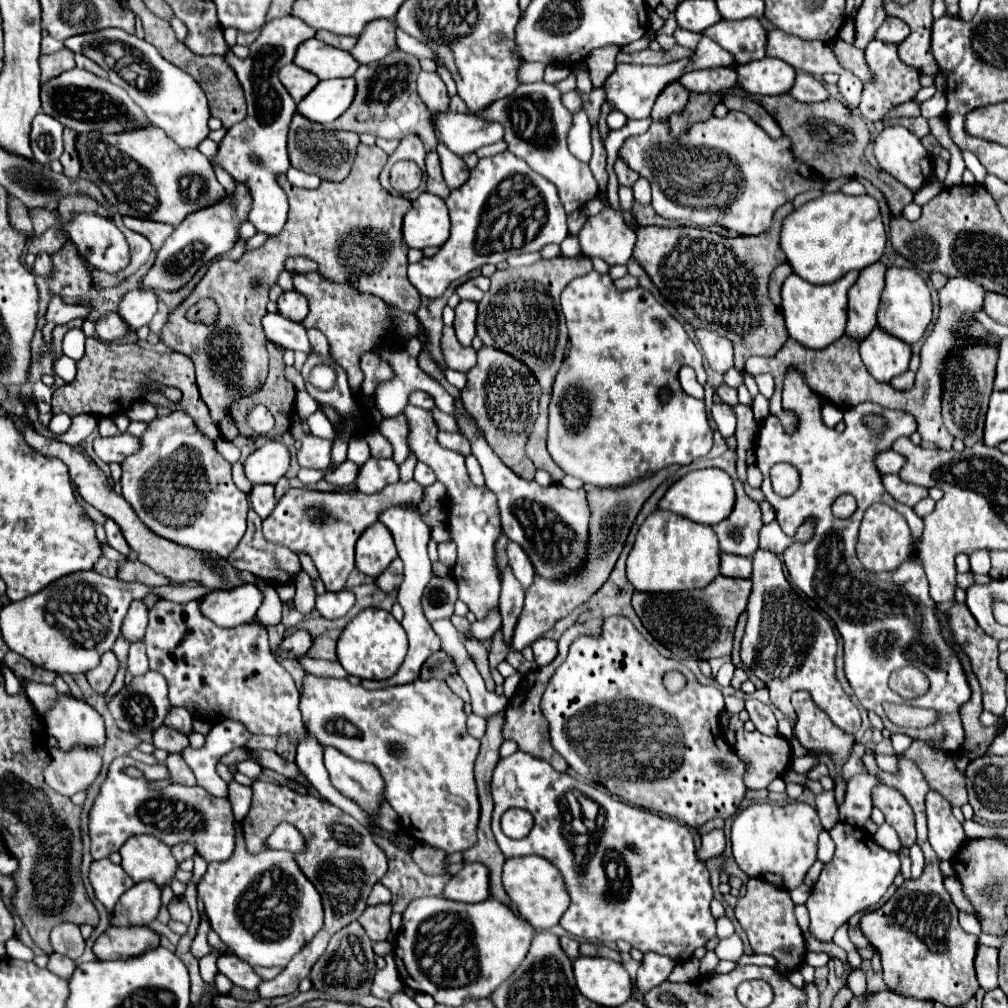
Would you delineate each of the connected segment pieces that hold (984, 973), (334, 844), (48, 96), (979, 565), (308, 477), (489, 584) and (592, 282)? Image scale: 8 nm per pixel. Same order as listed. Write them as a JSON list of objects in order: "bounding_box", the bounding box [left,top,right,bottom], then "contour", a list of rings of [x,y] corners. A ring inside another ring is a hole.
[{"bounding_box":[975,944,997,992],"contour":[[[977,944],[977,954],[975,954],[975,972],[977,972],[977,980],[979,986],[989,992],[993,988],[997,988],[997,948],[985,946],[985,944]]]},{"bounding_box":[241,780,387,998],"contour":[[[255,780],[253,782],[251,810],[241,822],[247,850],[251,854],[259,854],[259,852],[269,850],[267,836],[281,822],[293,824],[305,838],[305,848],[301,852],[295,852],[293,858],[299,864],[301,872],[313,882],[313,886],[317,888],[317,892],[323,898],[325,926],[287,964],[287,968],[279,976],[275,976],[269,982],[261,982],[257,986],[257,992],[261,998],[275,998],[275,996],[287,996],[287,994],[297,992],[299,982],[309,976],[309,968],[317,962],[317,958],[325,950],[325,944],[329,942],[329,938],[363,914],[363,910],[367,908],[367,898],[371,894],[373,884],[379,882],[387,872],[387,856],[373,842],[371,832],[365,826],[361,826],[353,816],[345,814],[343,810],[329,804],[327,800],[315,798],[313,794],[303,796],[287,786]]]},{"bounding_box":[41,68,149,132],"contour":[[[79,68],[65,70],[41,84],[41,110],[75,132],[123,132],[149,124],[123,88]]]},{"bounding_box":[969,549,989,575],"contour":[[[985,549],[977,550],[969,555],[970,569],[972,572],[981,575],[988,575],[989,568],[989,552]]]},{"bounding_box":[297,465,337,485],"contour":[[[332,465],[321,470],[301,468],[297,477],[304,485],[309,485],[318,482],[319,480],[326,477],[328,474],[334,472],[336,469],[337,467],[334,467]]]},{"bounding_box":[405,404,501,620],"contour":[[[408,404],[405,414],[409,420],[409,446],[419,462],[433,468],[437,480],[447,488],[447,530],[457,544],[457,562],[453,566],[453,578],[459,586],[459,600],[463,600],[477,620],[485,620],[487,614],[499,608],[501,594],[501,570],[495,564],[495,542],[501,536],[501,518],[497,512],[497,498],[487,488],[477,488],[465,470],[465,458],[437,442],[439,430],[430,411]]]},{"bounding_box":[547,272,713,488],"contour":[[[589,272],[581,278],[575,278],[561,294],[561,308],[567,320],[567,328],[569,328],[569,356],[563,360],[563,366],[555,378],[553,384],[553,398],[549,404],[549,430],[547,430],[547,450],[551,454],[551,458],[559,464],[559,468],[563,468],[565,474],[581,478],[585,484],[593,484],[597,488],[617,488],[617,486],[627,486],[633,480],[639,480],[651,472],[659,472],[663,468],[669,468],[673,464],[689,464],[695,458],[707,456],[713,444],[713,430],[709,426],[707,420],[707,412],[705,412],[705,402],[699,398],[689,396],[687,392],[683,392],[677,372],[681,366],[689,364],[695,372],[697,372],[697,380],[705,382],[705,368],[701,362],[701,352],[697,350],[695,342],[687,336],[685,328],[655,300],[655,296],[645,290],[645,288],[631,288],[625,292],[617,292],[617,288],[613,288],[613,280],[607,274],[597,274],[597,272]],[[663,386],[671,388],[671,400],[667,404],[659,402],[659,390]]]}]

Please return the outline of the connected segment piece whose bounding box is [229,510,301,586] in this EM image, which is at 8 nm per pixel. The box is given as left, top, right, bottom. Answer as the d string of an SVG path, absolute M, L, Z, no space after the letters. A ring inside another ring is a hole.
M249 510L247 514L247 530L245 530L245 536L241 538L241 542L237 544L237 548L229 554L229 562L239 568L239 570L245 570L245 572L251 572L253 576L261 578L263 582L271 584L271 586L283 586L283 584L291 584L297 574L301 572L301 562L299 558L289 552L289 548L281 548L281 546L275 546L275 544L269 544L263 534L261 534L261 518Z

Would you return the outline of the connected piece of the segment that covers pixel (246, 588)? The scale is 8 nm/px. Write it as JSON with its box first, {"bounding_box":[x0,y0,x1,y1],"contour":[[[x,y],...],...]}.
{"bounding_box":[199,584,263,628],"contour":[[[243,584],[241,588],[205,594],[199,598],[199,610],[211,622],[223,628],[233,628],[251,622],[261,600],[263,594],[255,584]]]}

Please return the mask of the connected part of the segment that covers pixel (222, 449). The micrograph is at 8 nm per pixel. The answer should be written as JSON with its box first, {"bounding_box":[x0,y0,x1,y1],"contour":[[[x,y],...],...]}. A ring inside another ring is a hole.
{"bounding_box":[213,438,239,464],"contour":[[[221,438],[221,440],[213,440],[213,444],[215,444],[215,450],[217,450],[219,454],[223,454],[231,464],[239,460],[239,450],[233,446],[233,442]]]}

